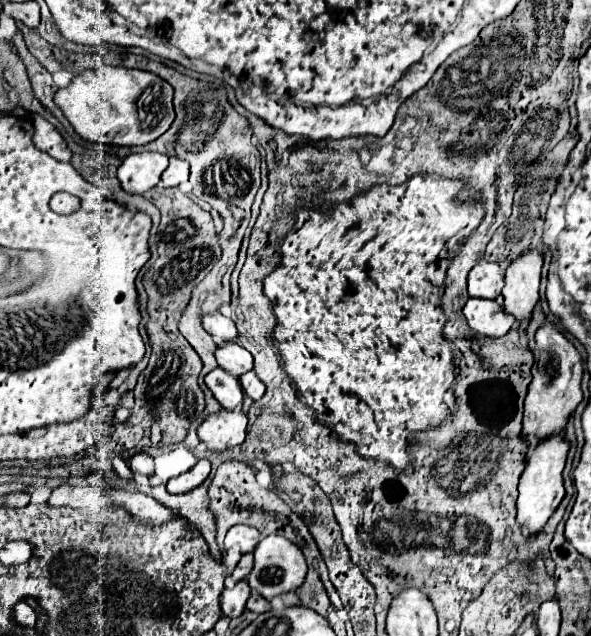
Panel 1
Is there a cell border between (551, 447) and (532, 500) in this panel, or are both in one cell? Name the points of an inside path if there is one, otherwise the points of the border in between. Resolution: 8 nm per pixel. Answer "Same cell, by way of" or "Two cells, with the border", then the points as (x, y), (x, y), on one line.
Same cell, by way of (544, 474)

